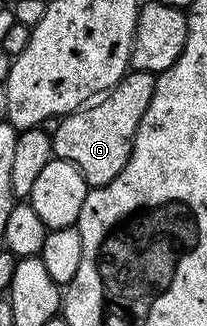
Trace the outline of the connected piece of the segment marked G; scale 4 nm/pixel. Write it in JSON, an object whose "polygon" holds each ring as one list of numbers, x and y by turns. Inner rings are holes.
{"polygon":[[131,70,114,86,113,91,103,94,101,98,87,106,79,107,77,111,72,111,69,115,61,116,56,123,58,128,53,128,52,131,54,158,68,161,81,169,90,187,108,185,108,181,116,178,124,169,127,161,130,160,130,148,134,141,134,134,138,132,138,126,152,101,155,89,155,72]]}

